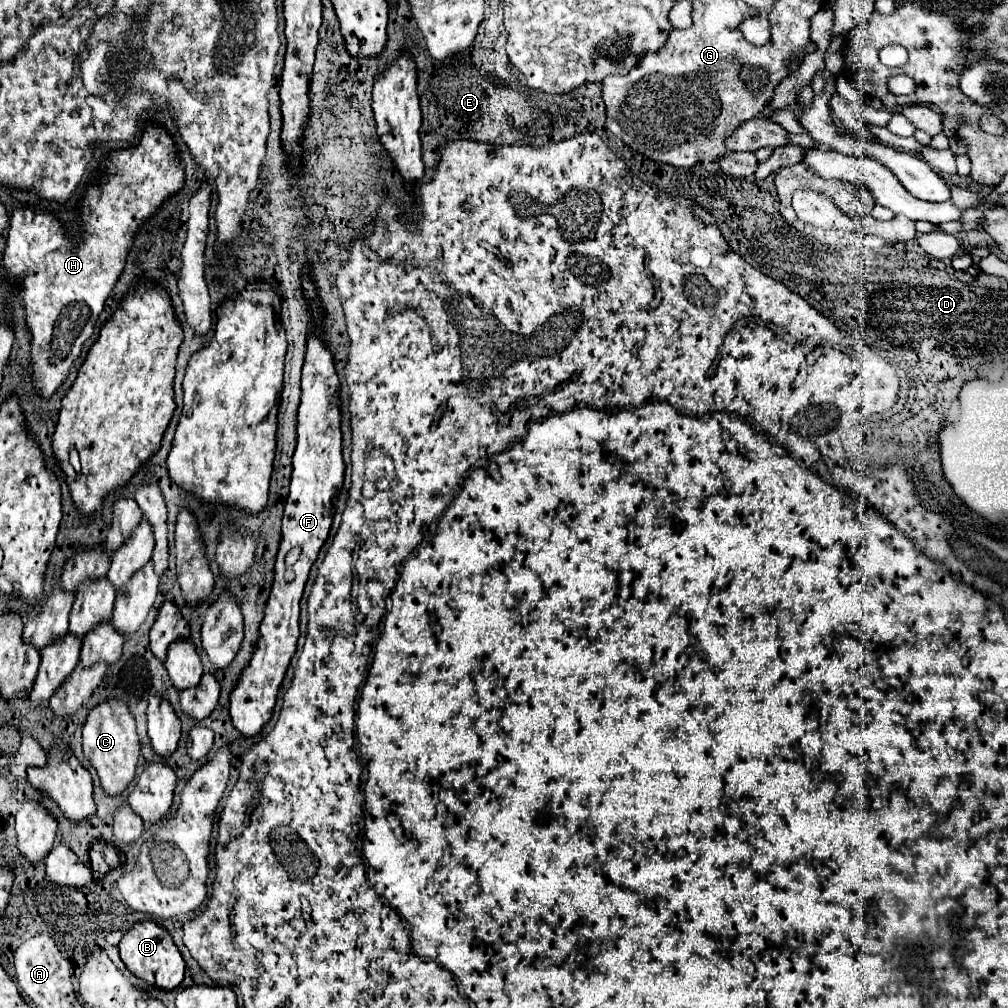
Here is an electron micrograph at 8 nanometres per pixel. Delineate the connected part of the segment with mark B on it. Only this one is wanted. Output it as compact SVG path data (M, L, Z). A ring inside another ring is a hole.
M139 922L133 926L133 930L129 930L129 934L121 940L119 944L119 950L121 950L121 960L125 962L127 970L151 984L151 986L157 986L165 992L169 990L175 990L181 982L183 982L183 972L185 972L185 962L177 950L177 946L173 944L169 932L165 928L161 928L159 924L155 922Z

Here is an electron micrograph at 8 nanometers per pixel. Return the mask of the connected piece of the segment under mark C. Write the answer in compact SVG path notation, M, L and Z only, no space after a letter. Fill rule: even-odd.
M107 700L89 712L87 722L83 726L83 754L85 758L89 758L91 766L95 768L105 794L119 796L133 782L137 760L139 760L139 736L135 732L135 720L131 712L125 708L125 704L121 704L121 700Z

